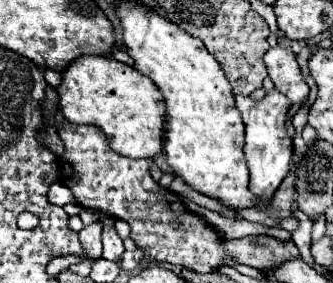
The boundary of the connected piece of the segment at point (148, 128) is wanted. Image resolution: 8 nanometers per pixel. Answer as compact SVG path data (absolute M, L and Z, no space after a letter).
M83 55L75 59L65 71L63 71L63 81L55 89L59 93L59 107L63 117L69 123L77 125L95 125L109 145L113 147L115 153L131 157L131 159L153 159L163 153L163 139L165 139L165 101L159 91L159 87L145 75L137 73L135 67L129 67L125 63L119 63L111 57L93 57L93 55Z

